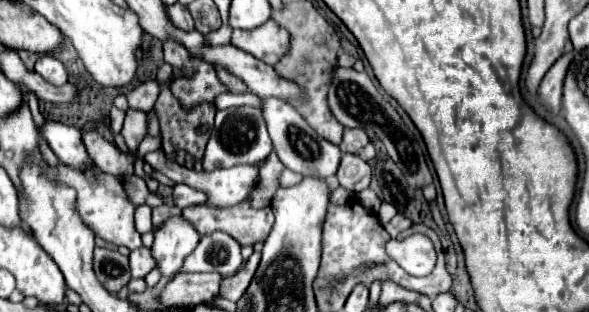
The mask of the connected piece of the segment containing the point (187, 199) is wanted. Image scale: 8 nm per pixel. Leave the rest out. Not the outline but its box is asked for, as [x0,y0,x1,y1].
[172,184,206,208]

